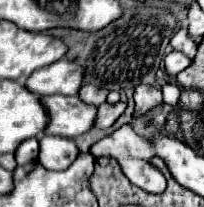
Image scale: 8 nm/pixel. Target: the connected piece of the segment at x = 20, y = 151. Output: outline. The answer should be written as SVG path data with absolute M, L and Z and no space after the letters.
M34 137L26 139L16 149L16 161L18 161L18 165L26 165L30 161L36 161L36 157L38 157L38 139L34 139Z

